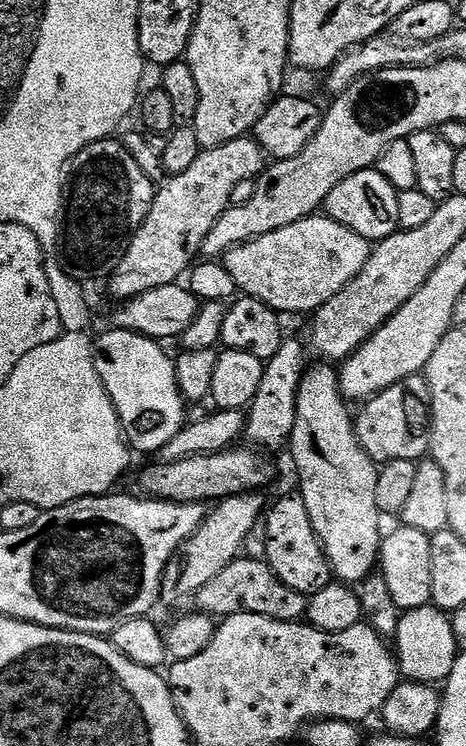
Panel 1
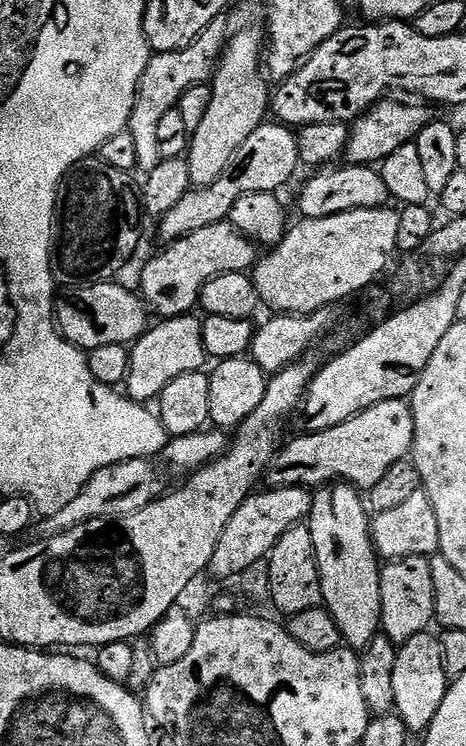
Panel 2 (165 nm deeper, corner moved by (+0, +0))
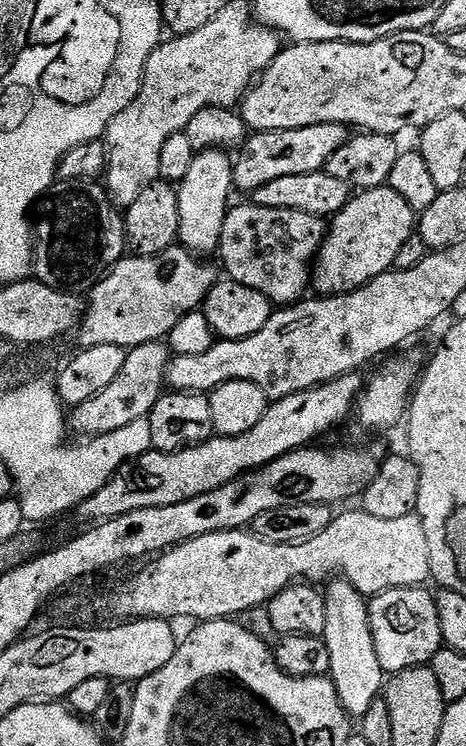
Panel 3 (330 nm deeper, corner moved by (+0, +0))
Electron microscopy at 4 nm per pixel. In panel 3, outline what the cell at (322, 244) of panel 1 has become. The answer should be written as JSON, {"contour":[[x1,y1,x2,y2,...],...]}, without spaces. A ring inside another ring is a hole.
{"contour":[[385,186,357,191,346,207,337,216,331,217,328,236,320,248,320,255,316,257,311,287,317,288,320,291,317,293,321,297,343,296,345,292,355,292,357,288,369,284,374,278,378,278,395,265,398,250,402,250,406,238,414,235,417,228,417,213,413,212,406,198,402,198,402,194,398,194,393,188]]}

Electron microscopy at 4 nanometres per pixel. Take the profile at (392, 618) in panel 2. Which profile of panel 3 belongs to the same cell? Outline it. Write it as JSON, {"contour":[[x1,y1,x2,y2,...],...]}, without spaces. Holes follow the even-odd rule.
{"contour":[[427,587,395,588,380,592,368,600,368,613,370,614,370,630,374,634,374,650,378,650,378,662,382,662,385,674,395,674,411,668,422,668,431,665,434,654,444,644,442,626,438,622,438,606,435,595]]}

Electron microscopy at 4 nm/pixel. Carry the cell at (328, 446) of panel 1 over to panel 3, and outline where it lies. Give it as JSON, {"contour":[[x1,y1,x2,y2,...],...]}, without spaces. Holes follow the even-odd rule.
{"contour":[[333,578,327,581,324,601,326,630,322,638,326,642,326,650,330,650,327,675,334,690,338,690,338,698,349,717,359,718,365,716,376,700,381,699,386,687,386,674,382,670,382,662,378,662,378,650,374,650,368,600,349,580]]}

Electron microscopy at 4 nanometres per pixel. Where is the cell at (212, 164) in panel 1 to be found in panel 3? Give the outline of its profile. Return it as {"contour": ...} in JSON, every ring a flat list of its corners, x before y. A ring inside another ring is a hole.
{"contour":[[319,124,298,130,252,132,234,160,235,187,239,191,241,188,245,194,251,194,258,190,258,186,266,186,266,182,274,182,278,178,290,178,290,174,325,171,330,158,334,158,334,154,348,141,349,135,349,129,343,124]]}

